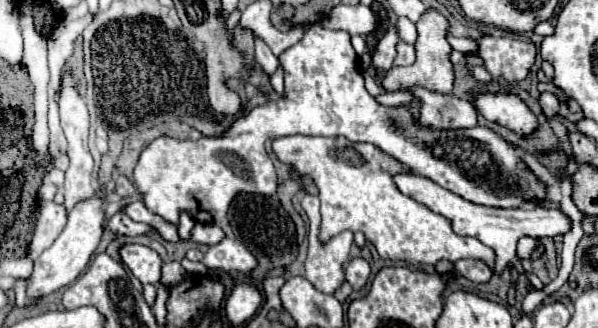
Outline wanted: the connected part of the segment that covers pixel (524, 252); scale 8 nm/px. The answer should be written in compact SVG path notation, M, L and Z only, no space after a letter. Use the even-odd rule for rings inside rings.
M522 237L522 239L518 241L518 257L520 257L520 259L530 257L532 251L534 251L534 247L536 247L536 239L532 239L532 237Z

